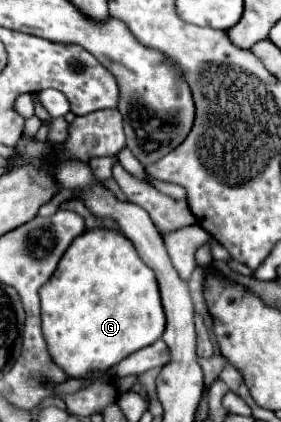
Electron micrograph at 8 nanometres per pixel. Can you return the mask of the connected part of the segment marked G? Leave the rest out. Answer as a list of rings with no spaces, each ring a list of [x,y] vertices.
[[[92,228],[80,234],[68,246],[56,272],[40,290],[42,300],[42,330],[52,354],[52,360],[72,378],[84,376],[90,370],[108,370],[128,354],[154,344],[164,328],[166,316],[160,302],[160,290],[154,272],[140,260],[136,248],[124,234],[112,228]]]

